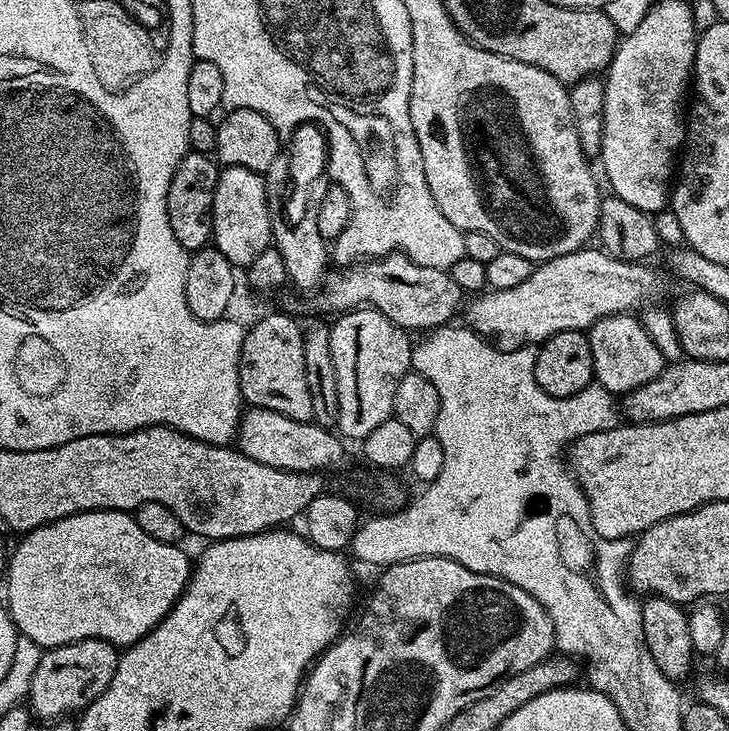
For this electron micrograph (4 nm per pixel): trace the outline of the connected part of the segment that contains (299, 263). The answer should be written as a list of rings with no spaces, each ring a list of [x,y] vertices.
[[[281,154],[278,158],[274,158],[274,162],[270,162],[267,172],[263,173],[268,209],[270,210],[270,222],[272,223],[272,238],[274,246],[281,252],[282,262],[285,263],[287,283],[301,288],[304,292],[310,291],[309,293],[311,293],[323,284],[324,277],[330,268],[329,245],[322,238],[322,234],[318,234],[318,205],[322,202],[322,194],[326,194],[330,180],[327,175],[314,179],[313,185],[309,188],[305,218],[297,225],[290,225],[284,216],[284,195],[289,187],[289,172],[287,158]]]

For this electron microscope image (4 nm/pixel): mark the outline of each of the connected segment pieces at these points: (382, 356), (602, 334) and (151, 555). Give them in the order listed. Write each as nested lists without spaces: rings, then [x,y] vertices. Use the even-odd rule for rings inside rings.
[[[367,306],[353,308],[350,312],[337,315],[333,320],[336,321],[331,321],[330,324],[330,342],[342,340],[342,348],[344,346],[348,348],[348,344],[350,344],[350,348],[356,348],[356,346],[362,348],[360,344],[366,344],[364,348],[368,348],[364,352],[360,350],[358,358],[356,358],[356,380],[358,380],[360,408],[362,408],[358,426],[368,426],[370,430],[374,430],[374,426],[379,426],[392,416],[394,390],[398,390],[398,382],[412,367],[413,341],[408,341],[409,333],[405,329],[390,322],[390,318],[386,318],[378,310]],[[370,348],[374,348],[374,350],[370,350]],[[366,352],[374,352],[376,364],[372,364],[372,366],[366,364],[366,358],[360,356]]]
[[[621,314],[602,318],[587,329],[594,380],[607,392],[613,394],[632,392],[638,386],[650,382],[666,367],[666,361],[658,352],[658,346],[651,341],[643,325],[636,328],[640,322],[635,315]]]
[[[102,508],[99,512],[79,512],[73,516],[58,518],[46,526],[38,526],[33,532],[23,533],[19,540],[20,545],[13,550],[12,557],[8,560],[6,607],[19,635],[30,638],[44,650],[57,648],[63,644],[73,644],[79,640],[104,640],[107,644],[117,646],[138,642],[143,636],[150,634],[150,630],[154,630],[154,626],[158,626],[162,618],[166,618],[166,614],[180,601],[180,595],[188,585],[194,567],[193,561],[191,559],[188,561],[187,554],[183,552],[185,549],[181,545],[154,542],[154,538],[150,538],[150,534],[145,534],[142,526],[138,526],[135,515],[117,512],[110,508]]]

